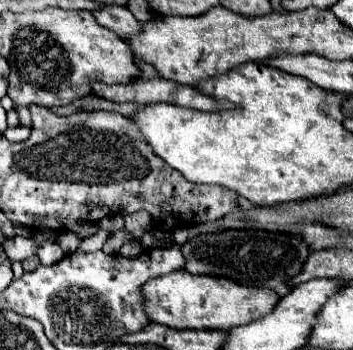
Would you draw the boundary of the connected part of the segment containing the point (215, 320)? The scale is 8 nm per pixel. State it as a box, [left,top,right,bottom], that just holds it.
[141,269,277,329]

